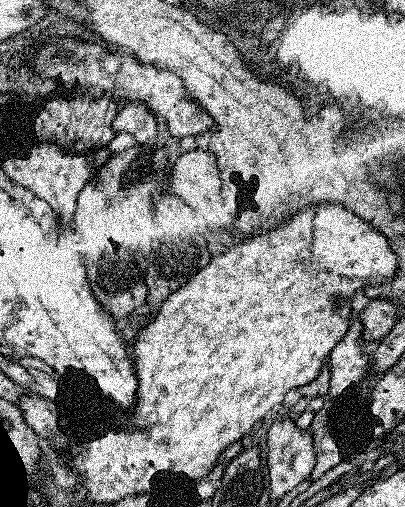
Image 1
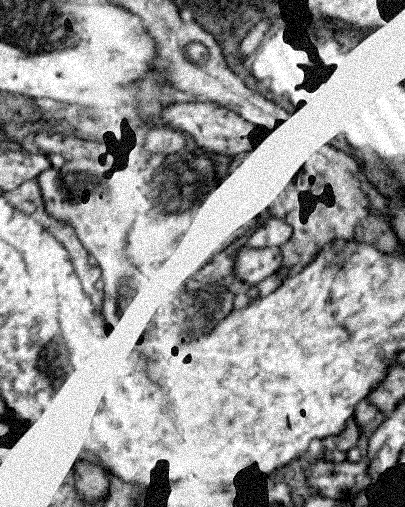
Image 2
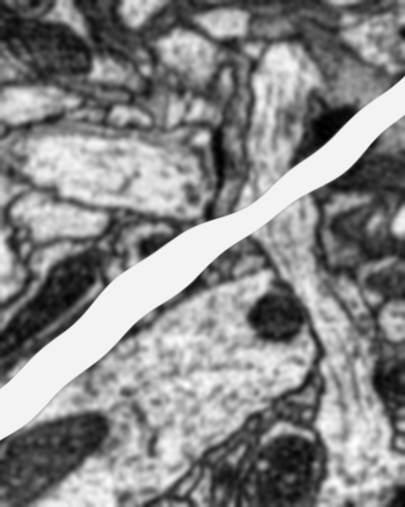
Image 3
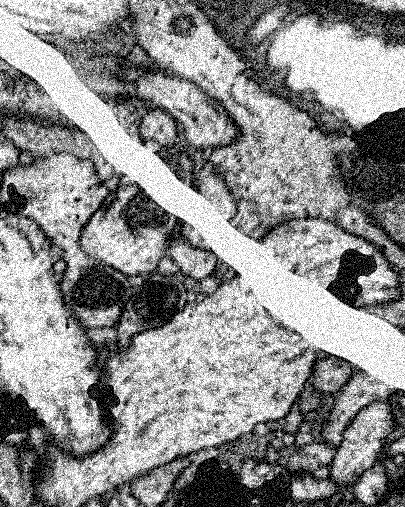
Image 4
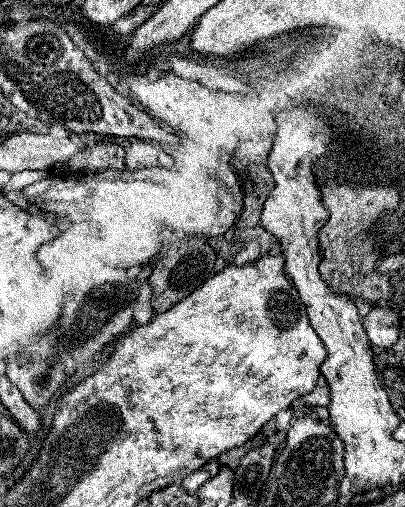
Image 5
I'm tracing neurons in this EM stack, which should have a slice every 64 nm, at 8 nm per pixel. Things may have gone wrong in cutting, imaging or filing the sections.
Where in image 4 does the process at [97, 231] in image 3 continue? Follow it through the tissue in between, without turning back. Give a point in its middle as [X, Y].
[128, 235]

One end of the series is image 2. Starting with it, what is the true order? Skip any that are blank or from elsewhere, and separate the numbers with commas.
2, 4, 1, 5, 3

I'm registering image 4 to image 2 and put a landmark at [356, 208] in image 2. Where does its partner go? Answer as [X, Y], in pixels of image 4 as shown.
[315, 184]

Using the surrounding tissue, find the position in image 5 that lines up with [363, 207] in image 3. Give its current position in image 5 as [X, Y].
[370, 209]

